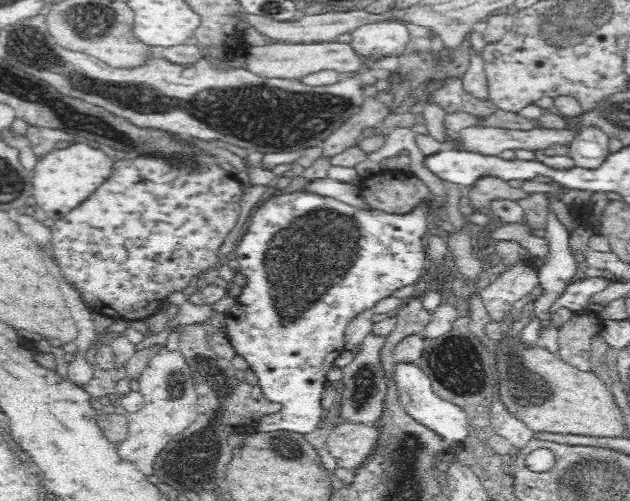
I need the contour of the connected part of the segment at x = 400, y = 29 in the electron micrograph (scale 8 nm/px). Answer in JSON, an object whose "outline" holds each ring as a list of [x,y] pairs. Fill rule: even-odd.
{"outline":[[[379,20],[360,25],[351,33],[353,47],[365,56],[391,55],[408,44],[410,31],[404,23]]]}

